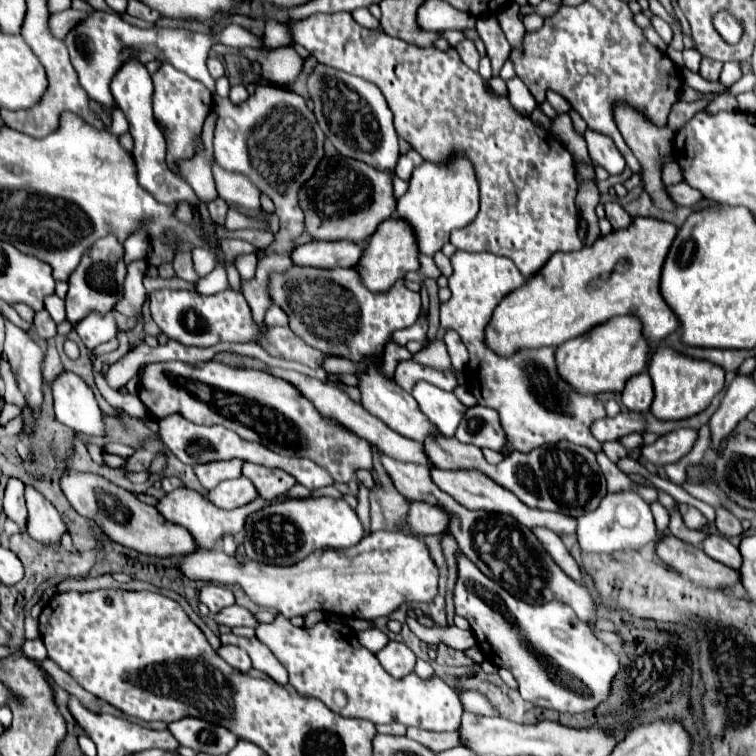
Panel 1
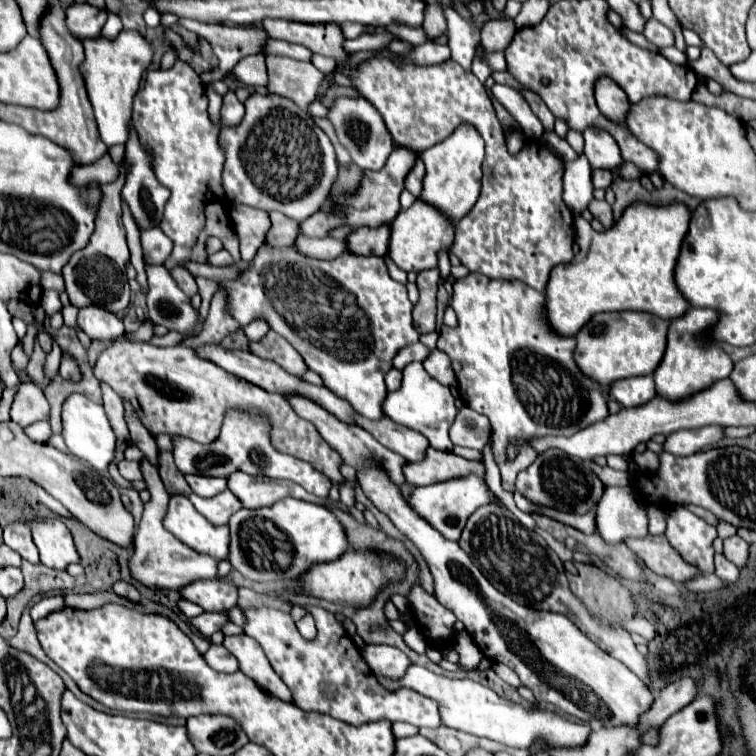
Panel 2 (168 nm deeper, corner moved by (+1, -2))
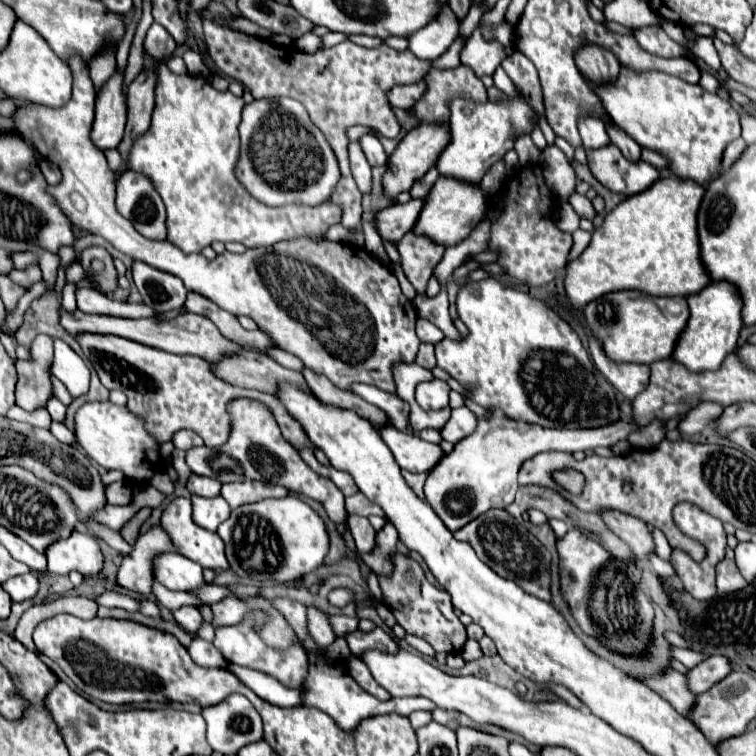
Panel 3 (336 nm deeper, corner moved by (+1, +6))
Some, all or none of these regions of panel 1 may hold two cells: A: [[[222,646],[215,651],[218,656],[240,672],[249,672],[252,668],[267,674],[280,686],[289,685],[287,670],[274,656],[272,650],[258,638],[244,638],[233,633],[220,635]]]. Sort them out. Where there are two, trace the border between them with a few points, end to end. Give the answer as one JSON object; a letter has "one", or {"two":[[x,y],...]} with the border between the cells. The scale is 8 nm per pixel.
{"A":{"two":[[222,645],[232,644],[242,648],[247,653],[253,667]]}}

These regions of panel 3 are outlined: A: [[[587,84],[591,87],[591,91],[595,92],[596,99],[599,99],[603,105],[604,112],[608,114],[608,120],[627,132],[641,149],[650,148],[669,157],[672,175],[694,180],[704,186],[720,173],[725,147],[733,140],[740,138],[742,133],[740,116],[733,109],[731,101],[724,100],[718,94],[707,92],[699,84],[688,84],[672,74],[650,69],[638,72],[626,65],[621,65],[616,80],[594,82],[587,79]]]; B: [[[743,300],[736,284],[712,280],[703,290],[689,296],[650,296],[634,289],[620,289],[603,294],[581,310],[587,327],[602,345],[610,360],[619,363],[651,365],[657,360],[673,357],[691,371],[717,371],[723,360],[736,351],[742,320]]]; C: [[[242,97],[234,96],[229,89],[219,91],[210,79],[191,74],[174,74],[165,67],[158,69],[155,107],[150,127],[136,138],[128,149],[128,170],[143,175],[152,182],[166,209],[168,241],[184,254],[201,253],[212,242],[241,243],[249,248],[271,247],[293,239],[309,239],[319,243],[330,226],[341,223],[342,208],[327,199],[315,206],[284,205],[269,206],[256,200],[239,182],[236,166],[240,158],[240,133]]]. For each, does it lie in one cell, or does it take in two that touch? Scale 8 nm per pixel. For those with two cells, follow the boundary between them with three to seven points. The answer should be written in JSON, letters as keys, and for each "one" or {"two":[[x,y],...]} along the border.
{"A":"one","B":{"two":[[686,297],[689,316],[675,344],[672,356]]},"C":"one"}

